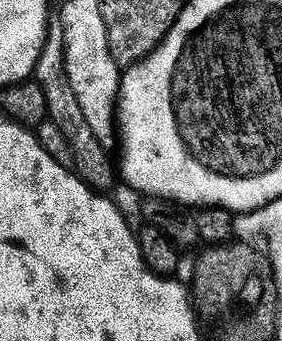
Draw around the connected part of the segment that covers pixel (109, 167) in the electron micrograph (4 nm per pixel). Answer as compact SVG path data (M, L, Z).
M47 46L42 51L42 56L38 60L36 69L37 83L41 84L44 90L44 98L48 98L49 119L54 120L54 124L59 133L66 137L70 143L70 151L74 153L74 162L81 179L85 180L95 192L99 194L110 194L114 188L114 176L116 180L116 164L110 161L107 145L92 134L92 126L88 126L87 119L84 118L84 110L78 101L78 95L74 92L74 87L66 79L66 66L60 59L60 52L54 46Z

